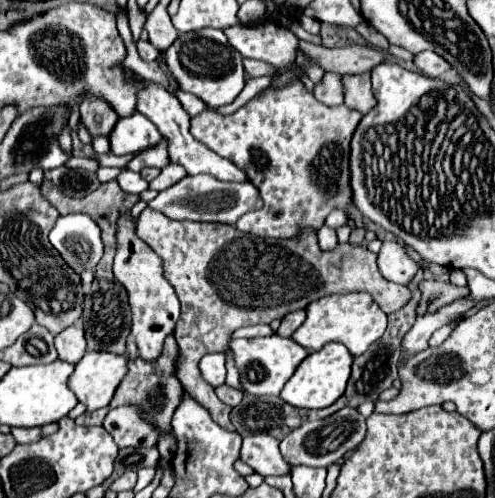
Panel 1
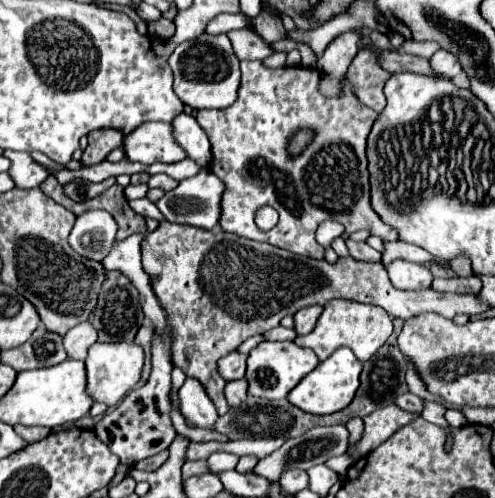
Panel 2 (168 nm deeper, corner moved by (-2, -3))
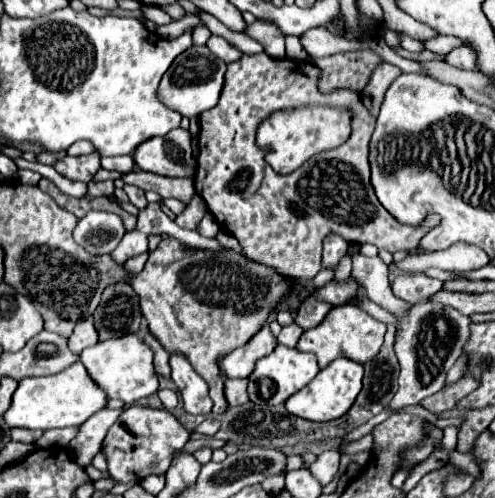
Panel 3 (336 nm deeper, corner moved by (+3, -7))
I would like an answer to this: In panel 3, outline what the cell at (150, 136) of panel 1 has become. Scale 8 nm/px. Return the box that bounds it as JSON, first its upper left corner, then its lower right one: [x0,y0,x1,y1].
[134,128,196,178]

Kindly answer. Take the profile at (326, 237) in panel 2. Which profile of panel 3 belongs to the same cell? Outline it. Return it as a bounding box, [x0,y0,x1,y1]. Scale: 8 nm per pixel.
[322,236,348,268]

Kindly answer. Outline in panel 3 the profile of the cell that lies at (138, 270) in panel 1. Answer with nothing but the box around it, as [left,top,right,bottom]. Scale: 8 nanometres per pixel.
[102,404,190,482]

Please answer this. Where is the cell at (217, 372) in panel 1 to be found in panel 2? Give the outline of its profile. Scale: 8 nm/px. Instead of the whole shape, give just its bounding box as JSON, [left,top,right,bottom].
[217,352,247,382]

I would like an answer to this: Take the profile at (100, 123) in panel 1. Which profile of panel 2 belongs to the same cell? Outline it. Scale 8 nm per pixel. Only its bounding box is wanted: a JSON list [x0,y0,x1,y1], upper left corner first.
[81,128,123,166]

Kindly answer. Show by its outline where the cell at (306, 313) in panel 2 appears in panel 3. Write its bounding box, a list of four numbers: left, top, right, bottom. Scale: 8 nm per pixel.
[294,296,334,330]

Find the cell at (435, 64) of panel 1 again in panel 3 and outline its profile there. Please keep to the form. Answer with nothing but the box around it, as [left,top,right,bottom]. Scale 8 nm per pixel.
[446,46,476,70]

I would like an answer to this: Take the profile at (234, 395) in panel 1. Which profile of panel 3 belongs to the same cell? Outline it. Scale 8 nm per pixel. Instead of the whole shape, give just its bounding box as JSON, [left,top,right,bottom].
[224,378,248,406]

